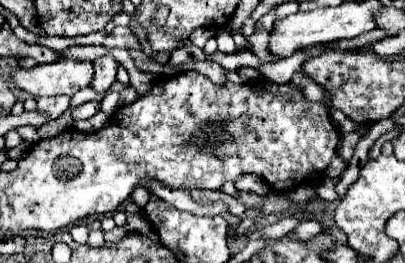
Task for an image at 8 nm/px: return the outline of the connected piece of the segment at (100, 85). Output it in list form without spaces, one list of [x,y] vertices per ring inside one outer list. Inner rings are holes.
[[[98,58],[94,64],[94,78],[90,82],[90,88],[94,88],[98,94],[104,94],[116,82],[116,68],[118,62],[114,58]]]

